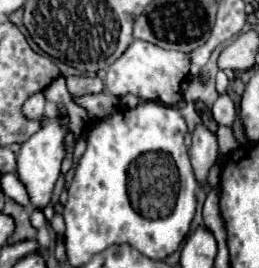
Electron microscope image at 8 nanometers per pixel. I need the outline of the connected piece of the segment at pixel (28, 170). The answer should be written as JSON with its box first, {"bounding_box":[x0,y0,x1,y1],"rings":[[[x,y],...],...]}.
{"bounding_box":[16,116,68,210],"rings":[[[58,116],[46,118],[44,126],[22,144],[22,148],[16,156],[16,176],[28,192],[30,206],[36,208],[36,210],[44,210],[44,206],[50,202],[52,188],[54,188],[54,184],[60,176],[60,164],[62,164],[62,158],[64,158],[62,140],[64,140],[66,130],[68,130],[68,120],[60,120]]]}

